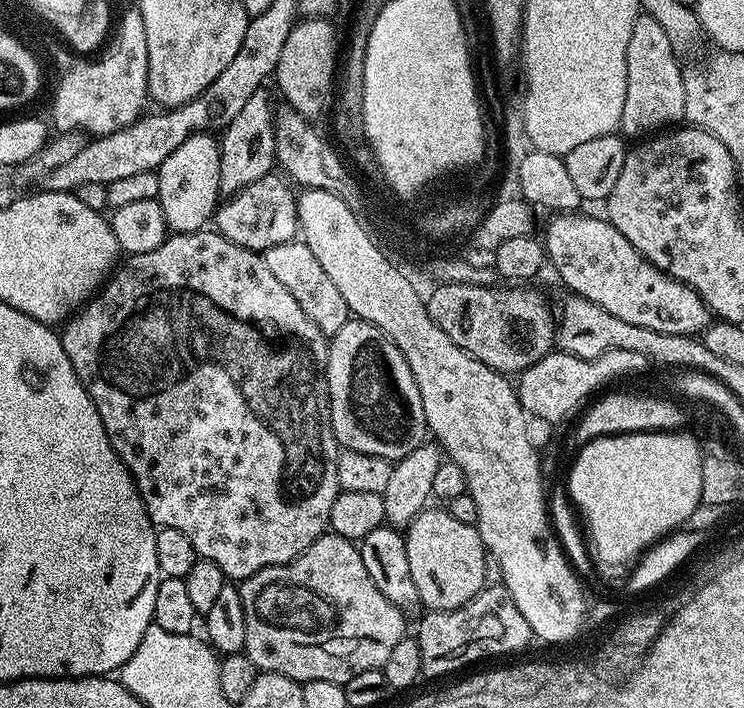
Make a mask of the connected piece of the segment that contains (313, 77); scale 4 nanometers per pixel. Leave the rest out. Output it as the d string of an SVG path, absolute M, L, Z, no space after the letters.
M304 18L293 24L274 73L274 81L284 95L284 104L309 122L322 115L327 104L329 107L338 76L336 32L332 29L332 22L328 18Z

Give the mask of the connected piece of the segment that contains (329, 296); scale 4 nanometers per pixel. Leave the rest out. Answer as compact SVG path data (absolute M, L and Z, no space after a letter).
M297 238L290 242L282 242L278 246L270 246L262 255L266 266L274 273L274 278L278 278L282 286L286 286L286 291L297 300L298 306L302 306L306 318L310 318L310 322L314 322L314 326L318 326L318 330L322 330L324 336L330 338L338 334L342 326L346 326L350 319L346 298L342 298L338 286L334 286L326 270L322 270L318 258L314 258L310 246L306 246L303 239Z

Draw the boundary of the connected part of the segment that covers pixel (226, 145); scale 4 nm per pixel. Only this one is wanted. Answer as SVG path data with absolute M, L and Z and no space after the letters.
M259 90L247 99L243 107L227 128L223 129L220 141L220 165L218 166L218 182L220 195L227 198L235 196L250 182L258 182L258 178L269 175L276 161L276 121L272 100L264 90Z

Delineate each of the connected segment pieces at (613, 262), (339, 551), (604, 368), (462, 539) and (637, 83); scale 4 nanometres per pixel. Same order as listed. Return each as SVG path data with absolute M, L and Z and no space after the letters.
M579 211L549 215L548 225L544 228L544 236L542 235L547 263L550 268L552 264L553 270L560 275L561 282L569 288L567 291L571 295L588 299L623 322L646 327L648 330L666 335L693 337L703 333L710 323L710 313L693 288L678 282L672 276L667 276L646 258L642 258L642 254L638 254L634 246L630 246L630 242L626 242L626 238L622 238L622 234L614 230L614 226L607 218L600 217L599 220L596 216L580 215Z
M325 534L318 537L305 552L298 554L298 558L285 564L258 570L258 574L239 581L238 587L242 606L246 610L244 655L250 658L250 662L254 662L254 666L260 672L282 674L286 678L298 681L300 685L311 680L314 682L338 682L344 685L346 682L350 682L350 678L354 678L354 674L363 674L365 670L374 670L375 668L383 669L386 658L390 658L390 653L394 651L394 646L398 646L398 642L405 639L406 636L406 632L404 632L405 613L401 612L398 606L394 606L394 602L390 602L386 598L386 594L382 594L382 590L378 590L378 586L374 586L370 574L366 574L366 566L362 566L362 554L359 547L353 541L335 534Z
M608 349L589 360L583 360L581 357L561 350L553 350L543 356L538 363L531 364L529 368L519 373L520 404L527 415L532 418L537 416L540 420L548 420L547 422L566 419L573 415L572 411L580 403L579 408L589 397L599 393L604 388L603 384L608 384L611 380L618 379L619 376L632 376L635 372L644 372L648 367L650 367L649 359L631 350Z
M429 506L413 518L404 536L410 575L418 586L421 605L433 612L445 612L470 602L485 587L485 546L473 525L458 522L443 507Z
M639 13L636 17L633 30L630 34L630 43L627 46L626 66L627 84L626 99L623 102L622 118L620 119L621 133L628 138L640 138L651 135L653 132L679 123L685 114L686 90L683 76L683 67L678 64L678 53L666 35L666 30L658 25L654 18Z

